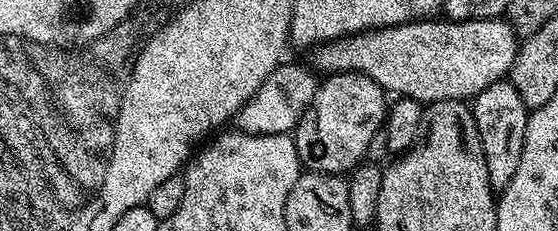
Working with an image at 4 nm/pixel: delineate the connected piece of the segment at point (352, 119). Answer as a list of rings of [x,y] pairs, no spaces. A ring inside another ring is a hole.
[[[340,72],[331,74],[320,83],[317,94],[313,98],[311,108],[305,110],[301,122],[294,130],[295,145],[299,155],[299,163],[306,171],[324,172],[330,176],[350,173],[352,168],[364,163],[367,151],[375,140],[375,135],[380,135],[384,127],[387,110],[389,107],[388,97],[381,86],[373,82],[373,78],[358,72]]]

